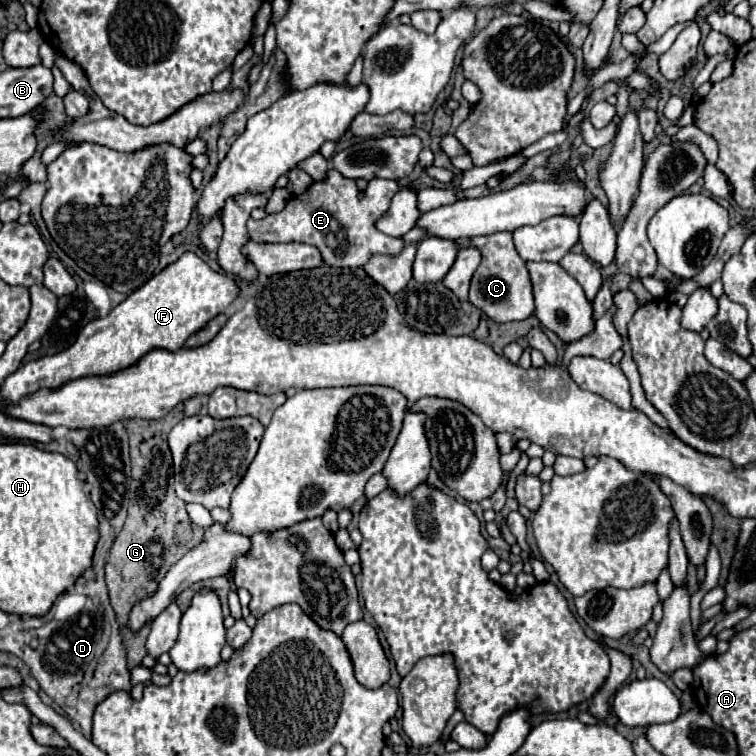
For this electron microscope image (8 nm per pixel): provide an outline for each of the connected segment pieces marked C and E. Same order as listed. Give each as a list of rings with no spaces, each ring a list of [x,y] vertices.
[[[492,233],[486,237],[474,237],[474,239],[460,239],[456,241],[460,247],[476,245],[482,251],[482,263],[476,269],[472,283],[470,283],[470,301],[482,309],[490,319],[504,323],[504,321],[520,321],[534,313],[534,301],[532,301],[532,283],[528,279],[526,261],[518,257],[512,233]]]
[[[330,169],[326,181],[314,181],[308,191],[294,195],[288,205],[274,215],[260,221],[248,221],[248,235],[254,243],[308,243],[320,249],[324,263],[332,267],[362,267],[372,255],[400,255],[404,239],[388,237],[376,231],[376,219],[380,219],[388,207],[392,195],[400,191],[400,185],[390,179],[372,179],[368,187],[360,191],[352,179],[344,179],[340,171]]]

